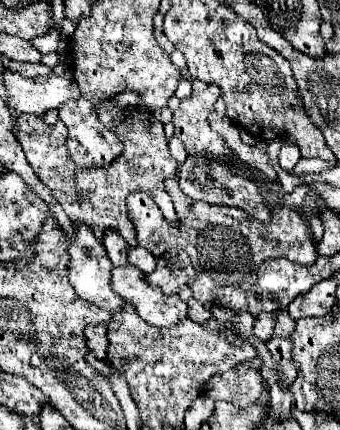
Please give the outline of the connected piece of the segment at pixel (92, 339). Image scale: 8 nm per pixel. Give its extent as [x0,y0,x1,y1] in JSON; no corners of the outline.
[85,323,107,359]

